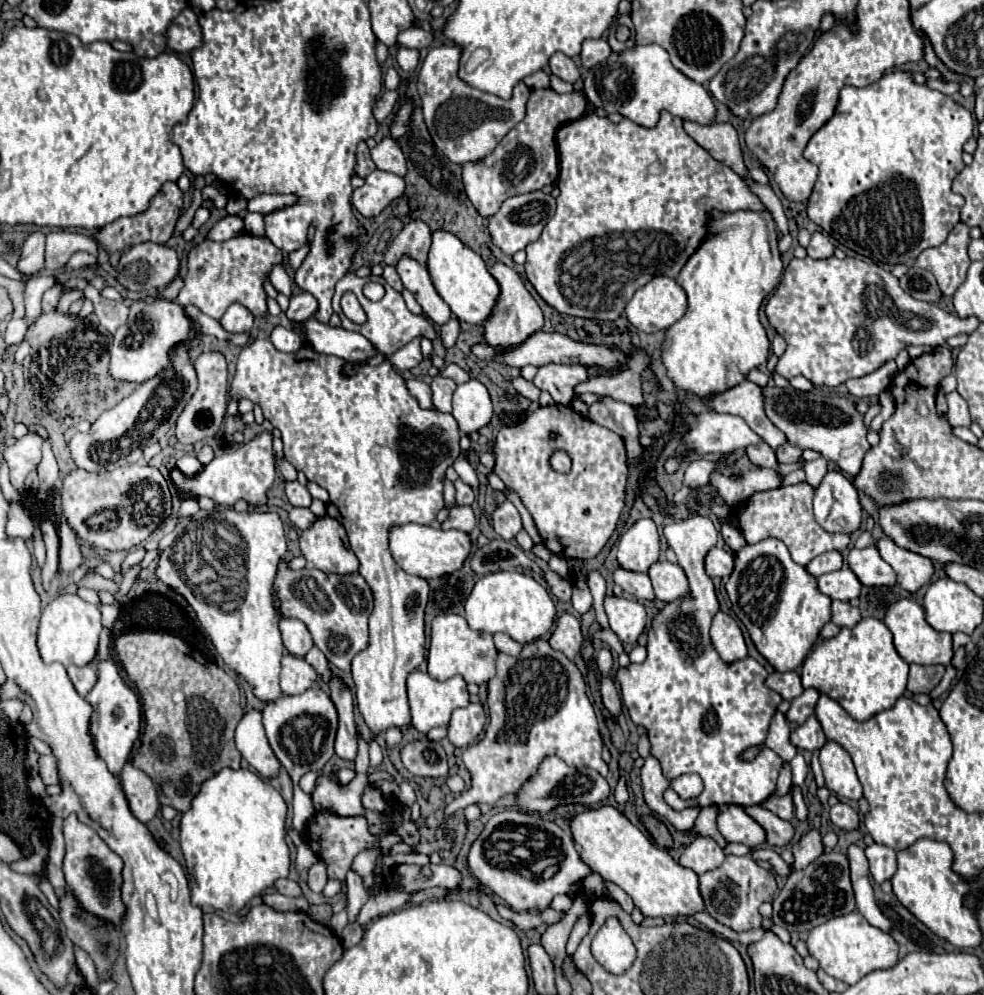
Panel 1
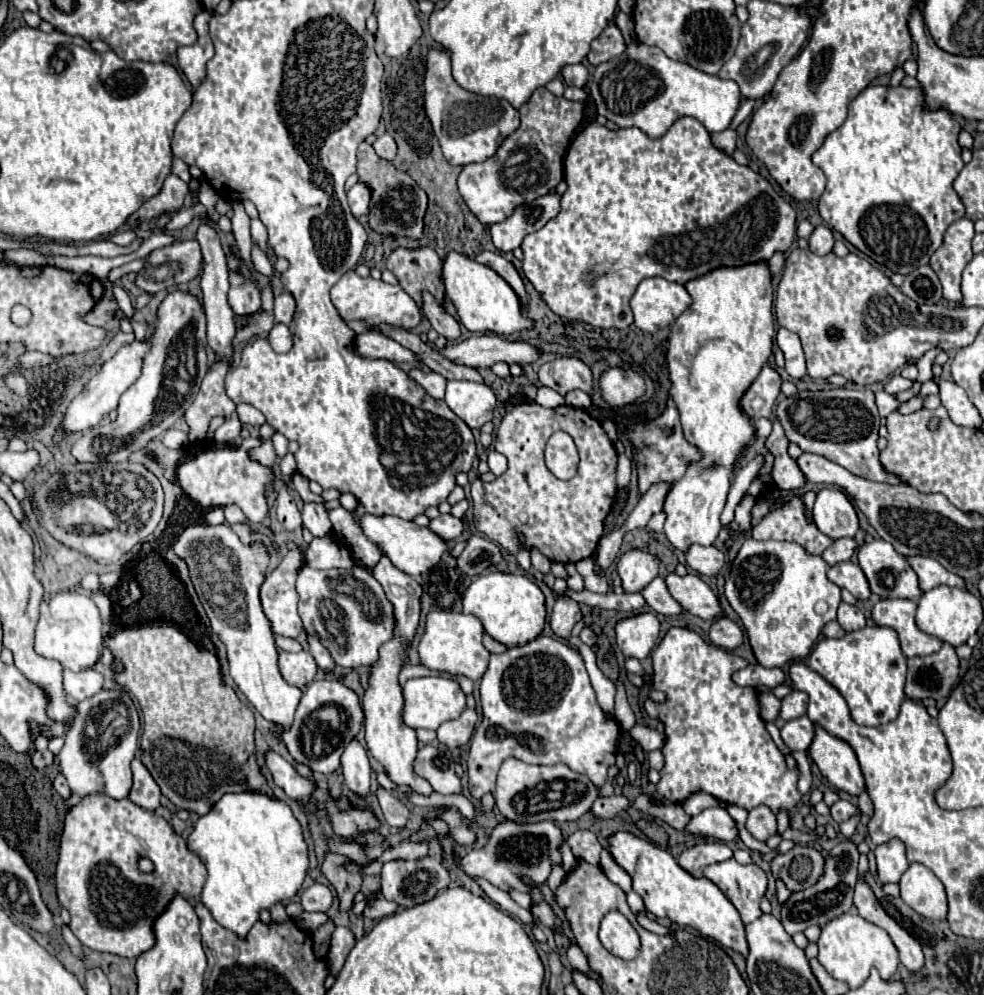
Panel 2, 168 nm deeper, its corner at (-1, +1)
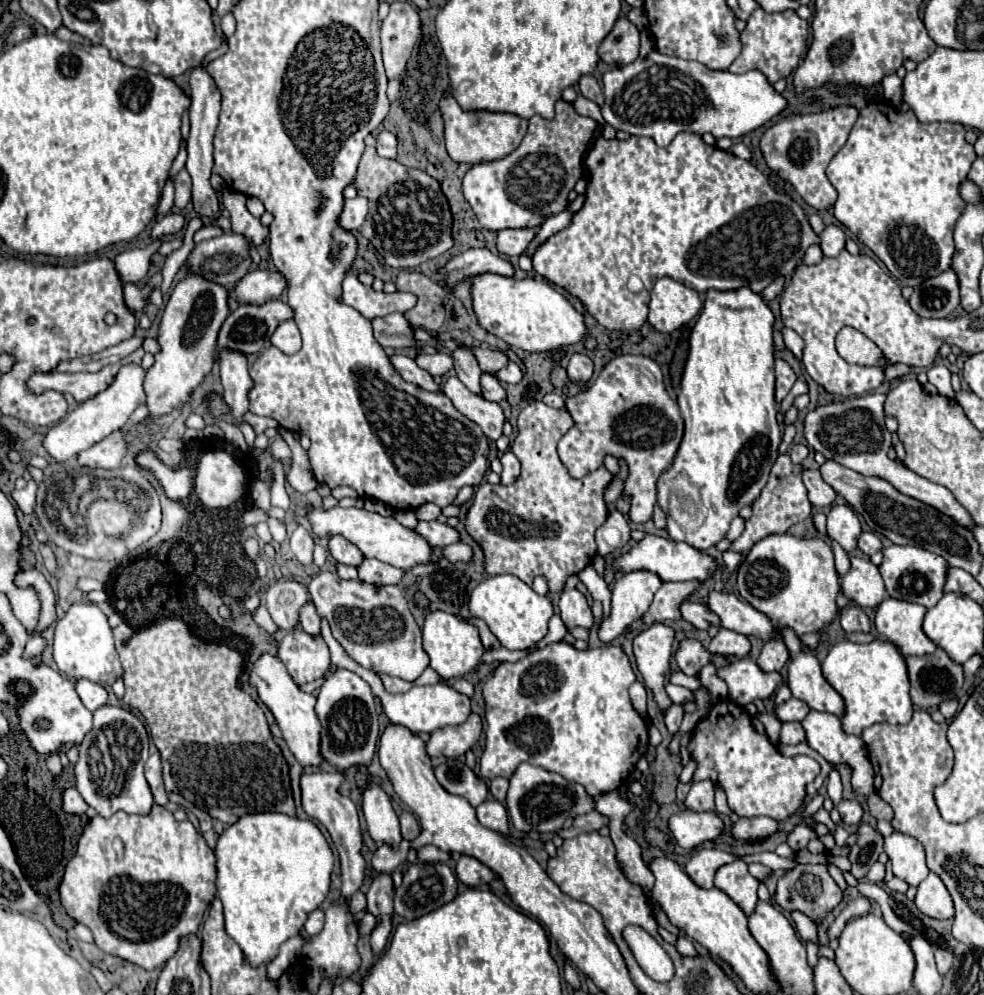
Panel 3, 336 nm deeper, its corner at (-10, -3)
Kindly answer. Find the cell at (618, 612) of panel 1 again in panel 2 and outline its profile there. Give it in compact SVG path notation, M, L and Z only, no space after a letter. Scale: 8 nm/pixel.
M654 612L638 614L616 624L616 640L626 658L644 660L660 636L660 622Z

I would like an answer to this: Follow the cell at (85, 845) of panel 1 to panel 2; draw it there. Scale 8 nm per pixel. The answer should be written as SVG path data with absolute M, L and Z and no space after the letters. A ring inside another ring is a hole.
M86 796L82 798L80 804L76 804L68 814L66 814L66 820L64 820L64 834L62 834L62 844L60 844L60 858L58 858L58 866L56 866L56 894L58 894L58 902L70 912L70 930L76 934L76 938L92 948L92 950L98 950L98 952L110 952L110 954L116 954L116 956L124 956L124 958L138 958L142 952L150 950L154 946L154 920L166 912L168 904L176 898L176 896L182 896L186 900L198 900L200 898L200 892L202 892L202 886L204 886L204 880L206 880L206 868L202 864L202 860L192 854L188 850L188 844L186 840L174 832L174 828L158 814L154 812L148 812L140 806L136 806L134 802L130 802L128 798L126 800L110 800L110 796ZM138 858L148 858L152 864L154 864L154 870L152 872L140 872L138 870Z

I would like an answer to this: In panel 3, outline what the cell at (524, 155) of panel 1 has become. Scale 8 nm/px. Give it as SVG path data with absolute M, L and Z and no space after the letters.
M559 100L555 104L553 120L541 116L529 118L529 130L517 150L501 160L471 166L463 178L463 194L481 226L495 232L503 228L531 228L563 212L567 206L567 194L583 176L583 156L591 144L595 128L595 120L577 114L573 104Z

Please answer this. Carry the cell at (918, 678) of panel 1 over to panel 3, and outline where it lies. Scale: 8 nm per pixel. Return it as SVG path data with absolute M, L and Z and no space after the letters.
M943 648L927 656L907 656L905 662L911 680L911 700L923 710L957 698L963 688L963 666L955 664Z

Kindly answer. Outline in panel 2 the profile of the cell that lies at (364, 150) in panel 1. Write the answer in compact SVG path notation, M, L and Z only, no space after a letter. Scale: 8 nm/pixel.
M368 142L358 146L358 170L360 182L364 182L372 190L368 224L376 234L386 234L392 238L410 238L420 240L424 236L424 214L428 208L426 192L406 174L396 170L388 160L382 160Z

